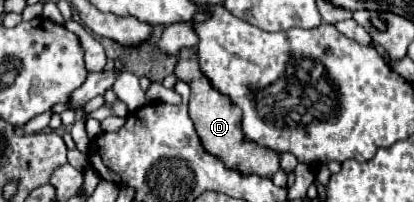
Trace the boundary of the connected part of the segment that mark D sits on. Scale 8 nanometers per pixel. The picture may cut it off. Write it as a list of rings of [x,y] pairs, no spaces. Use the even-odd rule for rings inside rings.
[[[183,49],[179,53],[177,65],[173,75],[179,81],[185,81],[191,87],[191,99],[189,99],[189,115],[195,123],[195,131],[203,143],[203,149],[209,155],[219,157],[225,167],[231,167],[239,171],[241,175],[263,175],[263,177],[273,177],[279,171],[279,153],[259,147],[251,141],[243,141],[243,131],[241,131],[241,109],[235,107],[225,95],[221,95],[217,89],[211,87],[207,77],[201,73],[199,63],[197,63],[197,53],[195,49]]]

